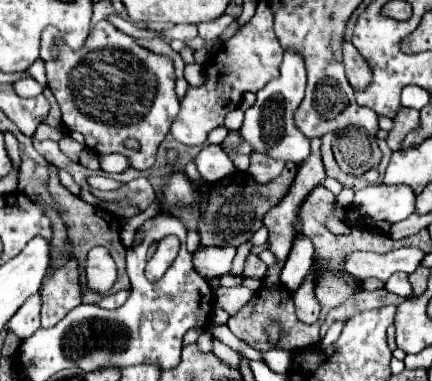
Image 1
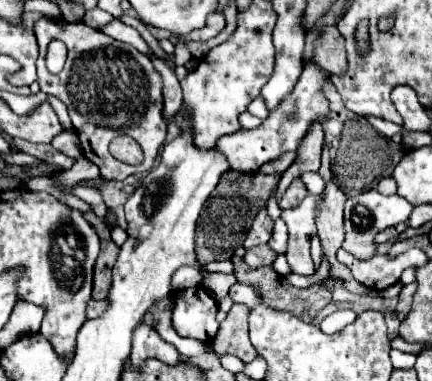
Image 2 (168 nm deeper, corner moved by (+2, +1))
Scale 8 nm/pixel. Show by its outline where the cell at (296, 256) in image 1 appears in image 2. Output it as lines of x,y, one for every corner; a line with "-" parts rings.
310,194
304,198
304,202
300,202
300,206
282,210
280,218
288,226
286,258
294,274
314,274
314,264
310,258
310,238
316,234
316,216
320,202
322,198
318,194

